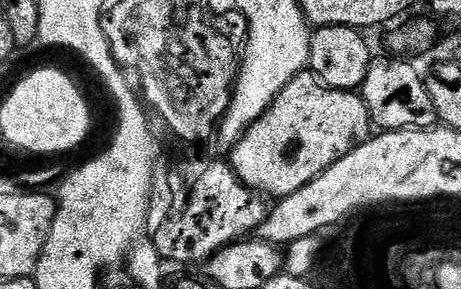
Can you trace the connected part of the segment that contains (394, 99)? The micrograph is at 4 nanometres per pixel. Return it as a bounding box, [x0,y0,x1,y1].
[362,57,438,132]

